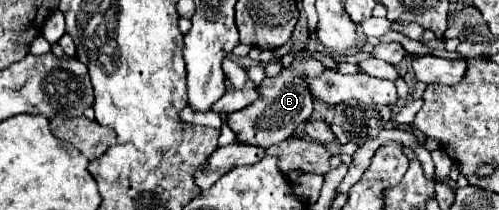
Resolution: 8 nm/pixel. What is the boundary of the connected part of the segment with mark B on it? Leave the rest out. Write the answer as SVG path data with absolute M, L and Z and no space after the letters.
M303 59L293 61L291 67L285 67L277 77L263 79L259 85L259 97L247 105L241 111L229 113L227 125L237 133L237 141L259 145L259 147L271 147L291 137L291 133L297 131L297 127L303 127L311 119L313 113L313 95L309 89L309 79L321 75L325 71L325 65L317 59Z

